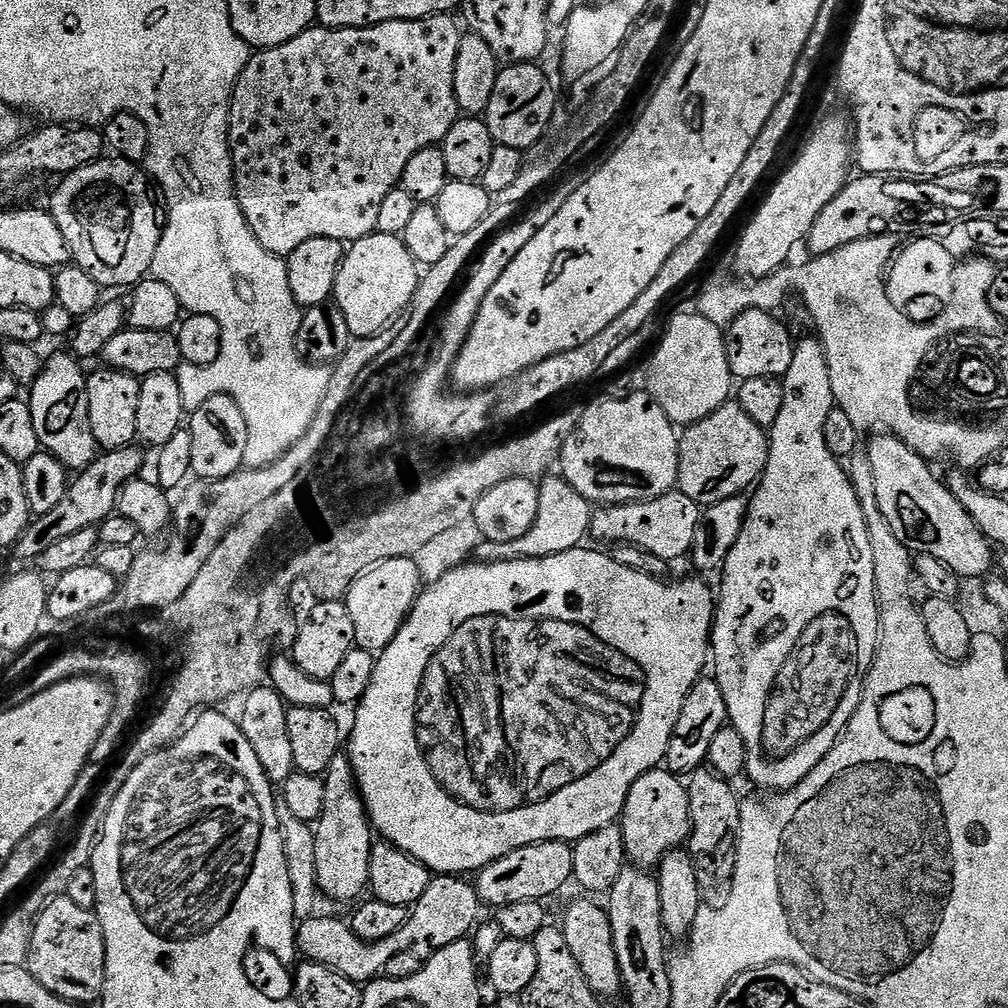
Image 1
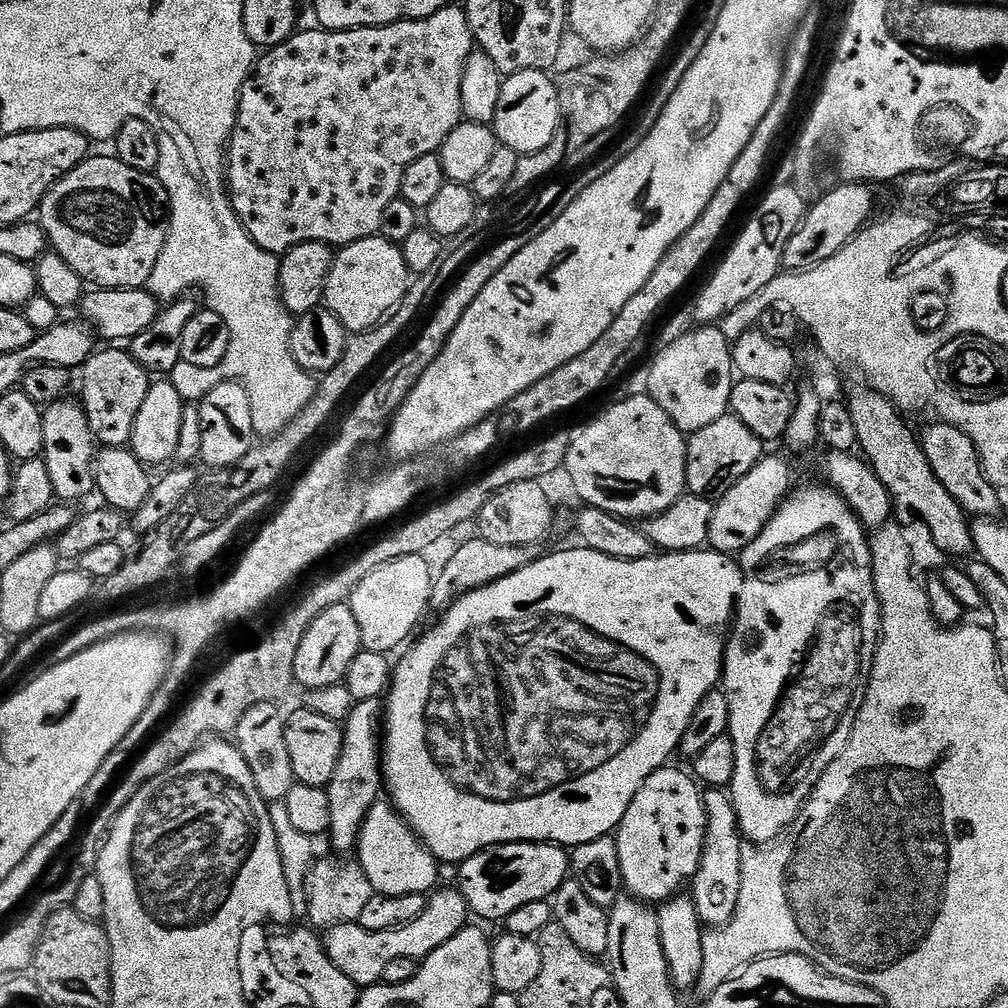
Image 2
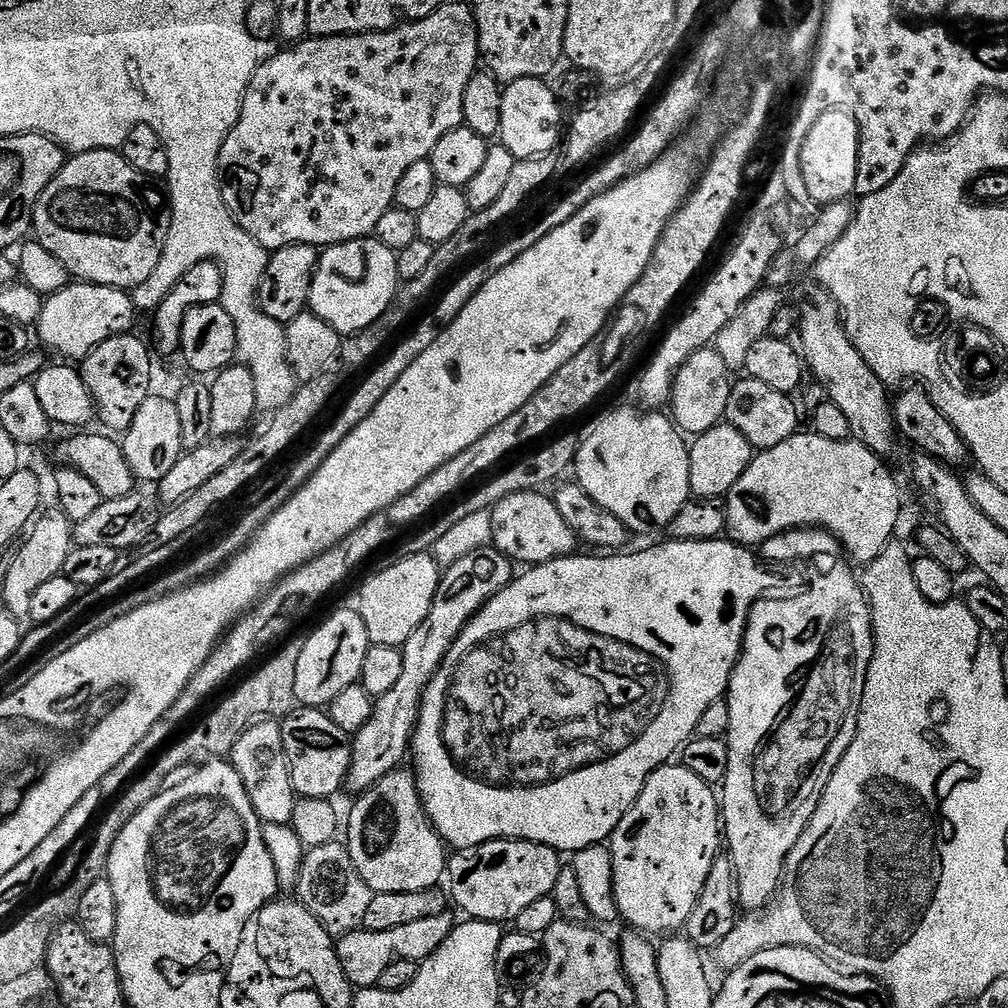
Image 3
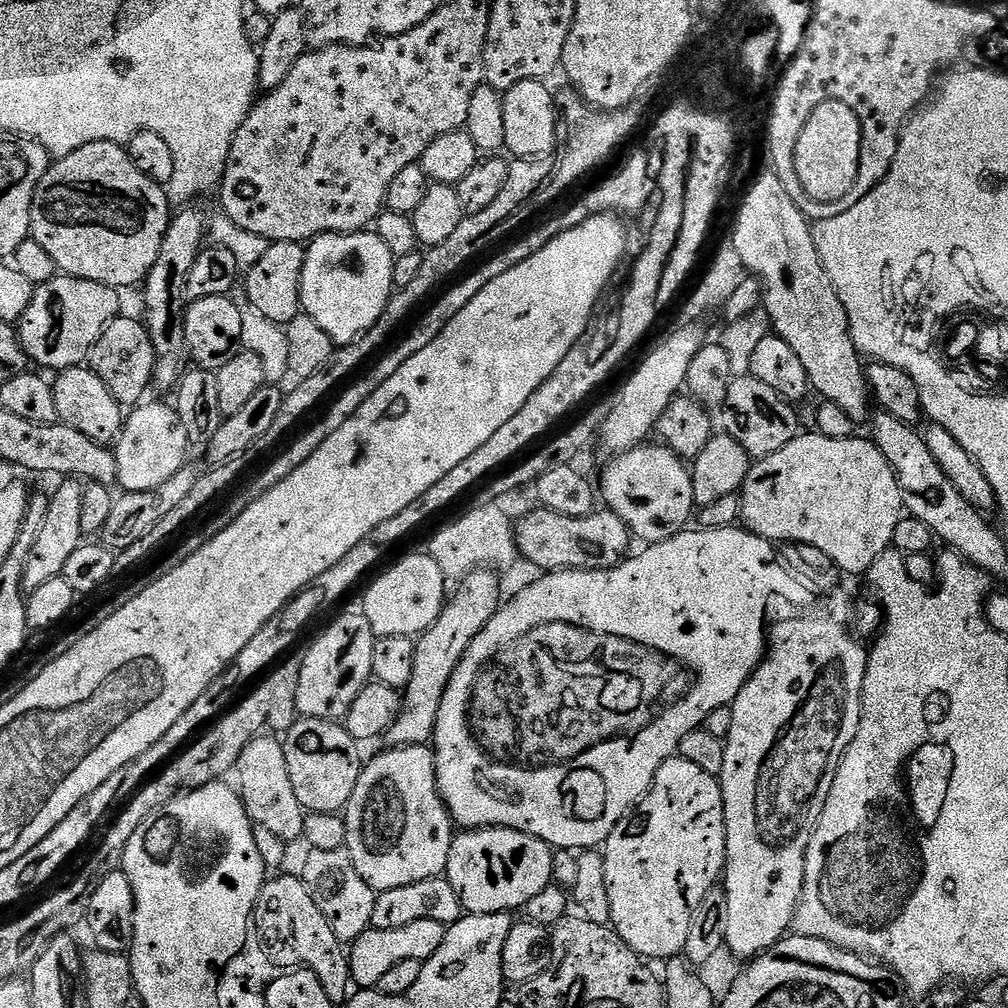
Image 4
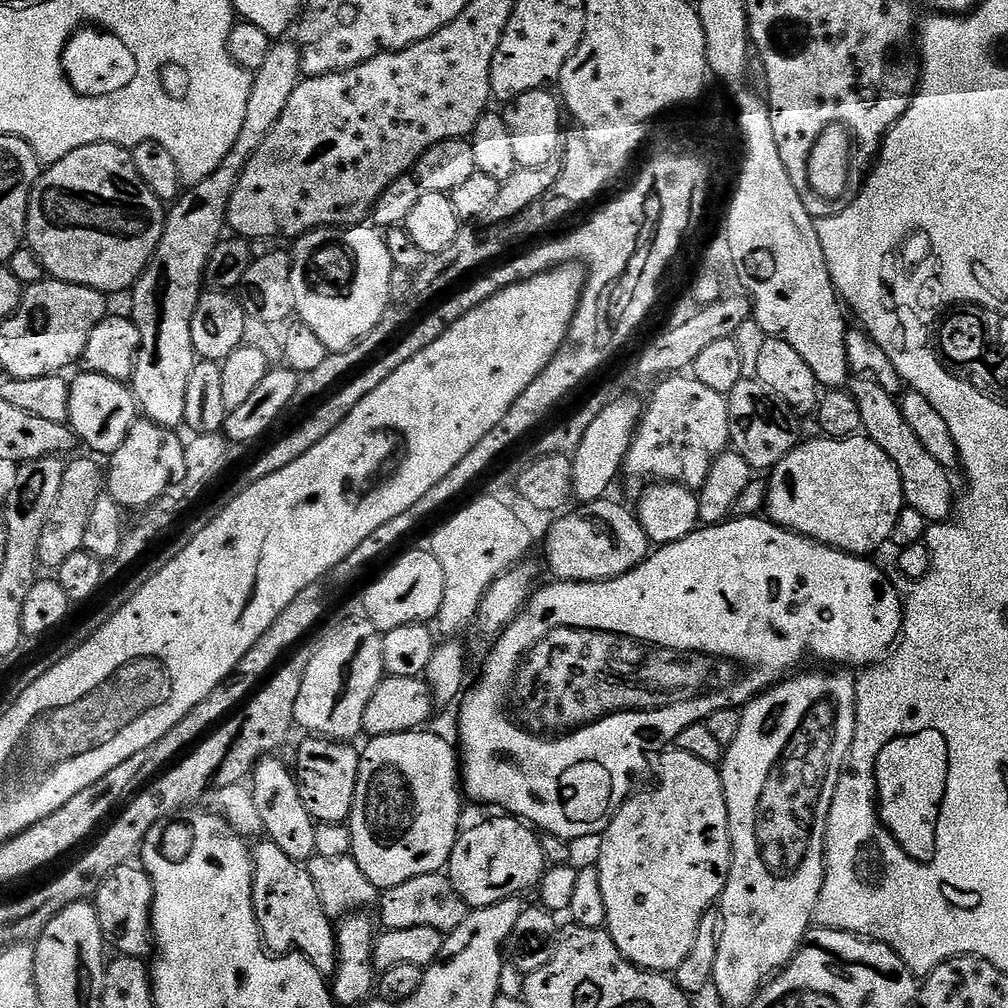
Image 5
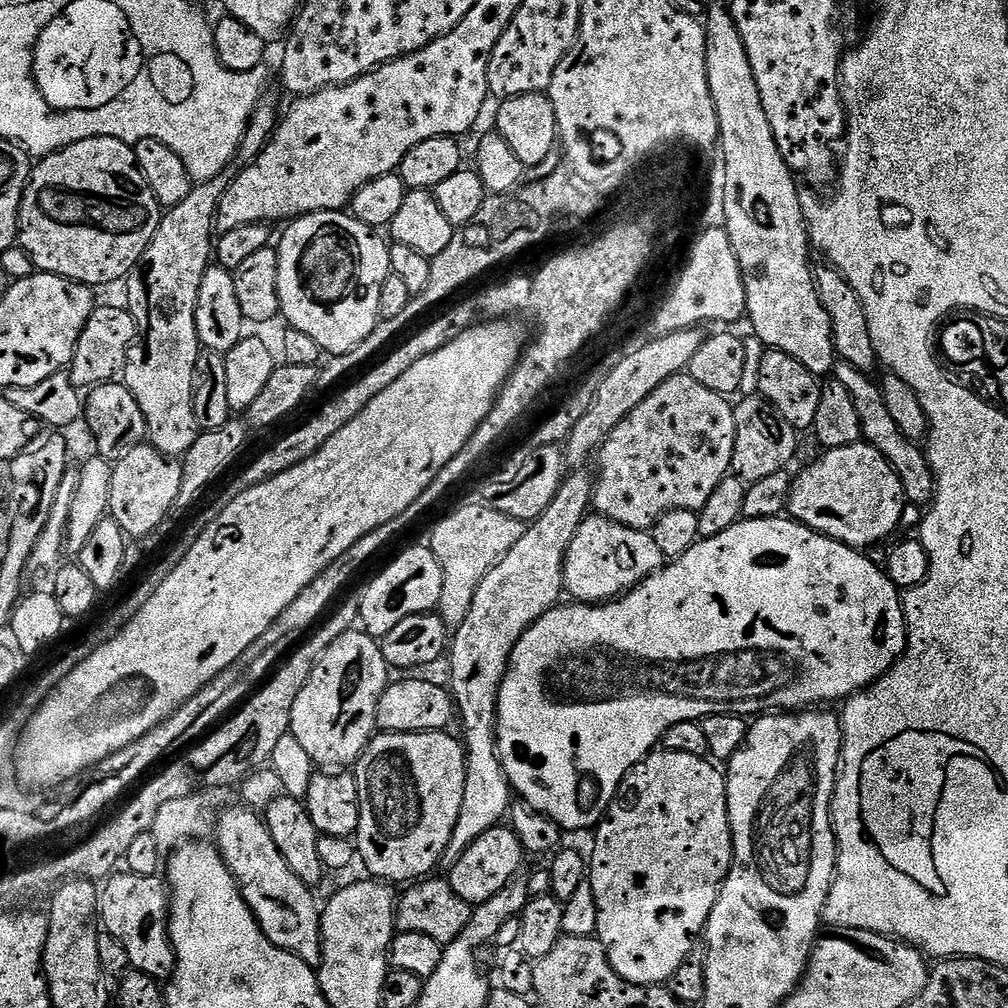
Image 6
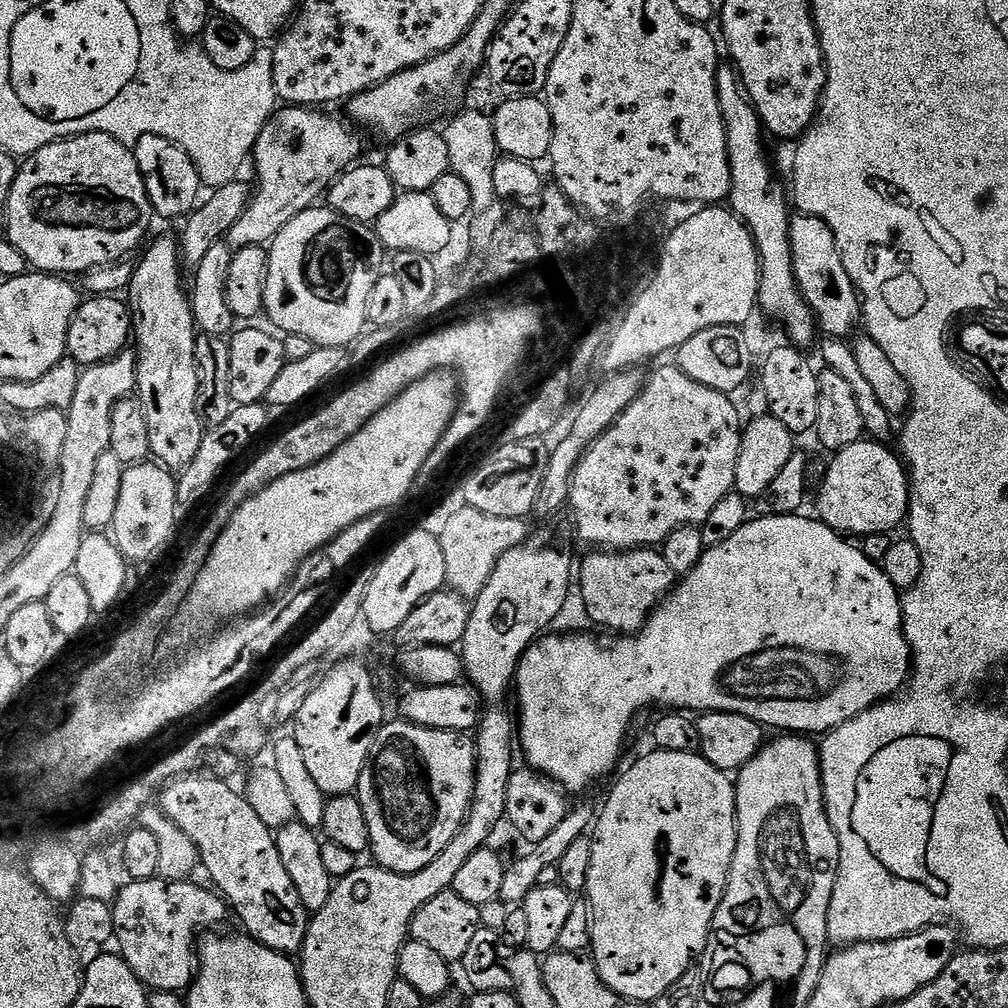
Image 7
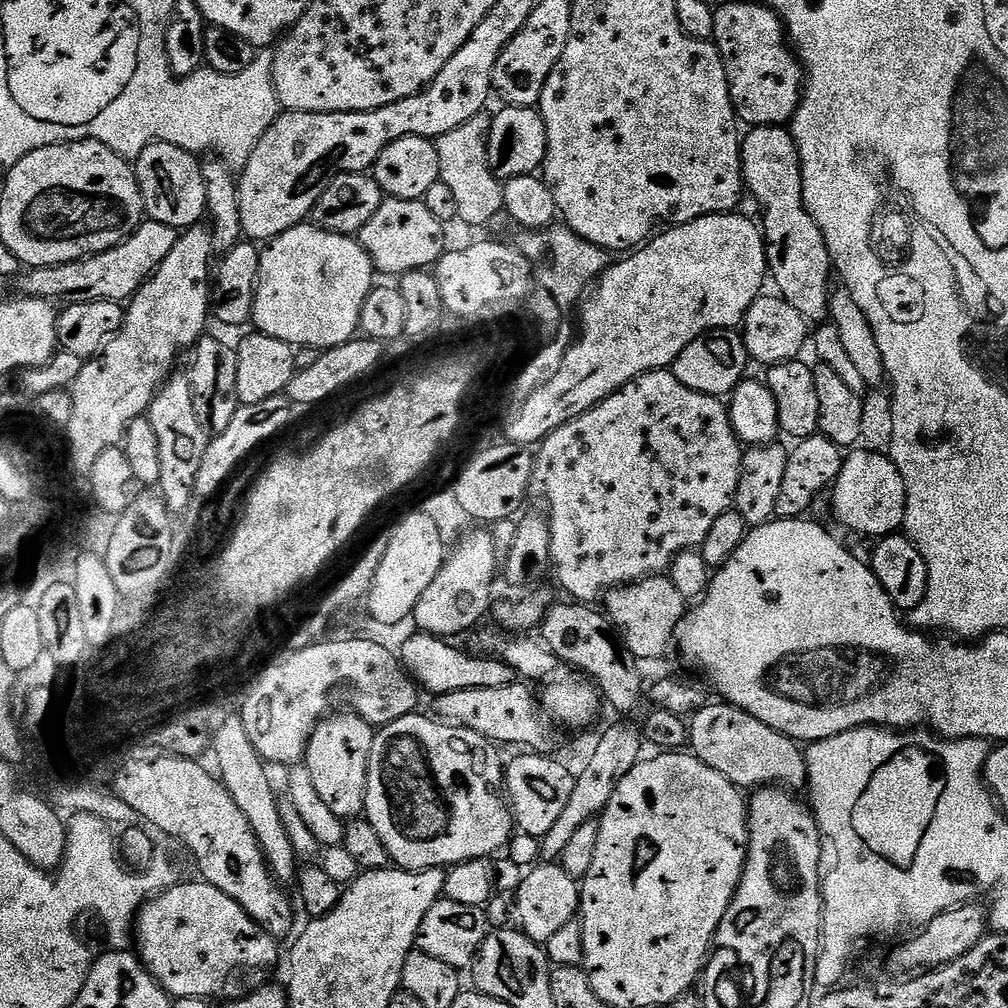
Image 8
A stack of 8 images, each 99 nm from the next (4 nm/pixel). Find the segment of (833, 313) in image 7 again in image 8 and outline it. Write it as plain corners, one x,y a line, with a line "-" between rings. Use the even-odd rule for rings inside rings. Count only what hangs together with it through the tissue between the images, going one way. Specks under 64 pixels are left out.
771,124
756,126
743,137
740,146
740,166
744,173
744,186
756,195
760,212
764,215
762,231
768,249
770,280
776,283
775,291
802,318
809,322
829,319
828,283
834,280
834,265
826,238
806,210
802,190
802,166
796,149
796,140
787,127

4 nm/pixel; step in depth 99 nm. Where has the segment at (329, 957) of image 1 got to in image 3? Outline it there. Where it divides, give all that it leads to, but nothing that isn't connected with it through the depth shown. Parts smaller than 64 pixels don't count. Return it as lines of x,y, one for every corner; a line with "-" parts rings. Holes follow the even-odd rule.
451,911
434,914
434,918
418,918
418,922
410,922
407,926
398,926
395,930
366,932
357,930
348,932
336,940
338,962
342,962
342,970
346,970
346,978
350,978
353,989
374,988
380,977
395,960
414,960
423,962
446,942
452,933
454,919

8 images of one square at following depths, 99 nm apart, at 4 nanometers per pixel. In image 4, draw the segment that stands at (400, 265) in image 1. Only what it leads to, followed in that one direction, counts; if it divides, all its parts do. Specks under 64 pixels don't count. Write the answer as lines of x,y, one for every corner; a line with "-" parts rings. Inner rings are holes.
365,230
363,232
331,232
330,234
322,234
316,237
307,245
304,253
304,265
302,266
302,286
300,287
300,306
303,315
313,319
329,335
333,345
347,346
349,344
355,344
360,337
369,332
374,325
378,322
378,318
382,318
382,310
386,310
388,301
392,299
394,295
394,289
392,287
392,266
394,258
390,254
390,250
386,250
385,244
382,242
382,238
376,236
375,231

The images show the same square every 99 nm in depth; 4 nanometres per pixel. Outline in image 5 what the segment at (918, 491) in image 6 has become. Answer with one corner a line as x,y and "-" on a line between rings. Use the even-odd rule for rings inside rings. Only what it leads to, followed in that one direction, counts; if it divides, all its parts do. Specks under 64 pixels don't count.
853,379
850,395
858,402
858,414
862,414
863,435
874,441
887,454
890,462
894,462
902,482
905,505
924,516
925,521
947,521
954,512
949,473
942,466
938,466
938,462
934,462
934,458
930,458
926,450
922,450
922,442
914,438
914,430
910,430
910,426
906,426
906,418
902,418
897,399
872,380

